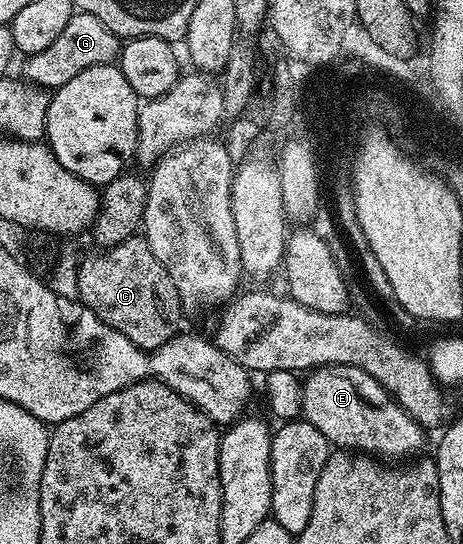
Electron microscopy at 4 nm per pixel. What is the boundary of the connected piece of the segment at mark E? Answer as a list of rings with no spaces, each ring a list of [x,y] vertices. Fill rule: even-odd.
[[[328,364],[308,371],[306,376],[307,381],[305,378],[301,384],[303,397],[301,416],[313,426],[317,426],[317,430],[321,430],[328,445],[339,450],[358,450],[364,454],[378,454],[383,458],[407,455],[410,457],[415,454],[410,454],[410,452],[415,452],[422,446],[424,429],[395,403],[394,399],[376,383],[365,369],[350,368],[348,364]]]

